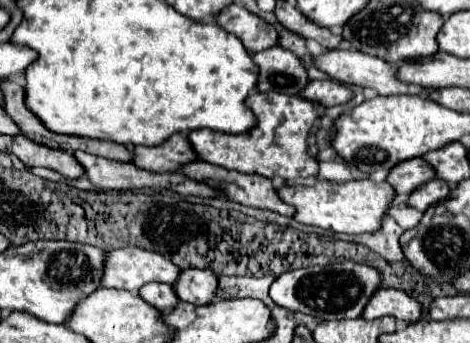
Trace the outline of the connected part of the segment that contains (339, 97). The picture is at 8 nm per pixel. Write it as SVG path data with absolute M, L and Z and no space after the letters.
M308 81L304 91L300 93L304 99L316 101L318 105L332 107L338 103L346 103L352 97L352 91L346 85L340 85L336 81Z

